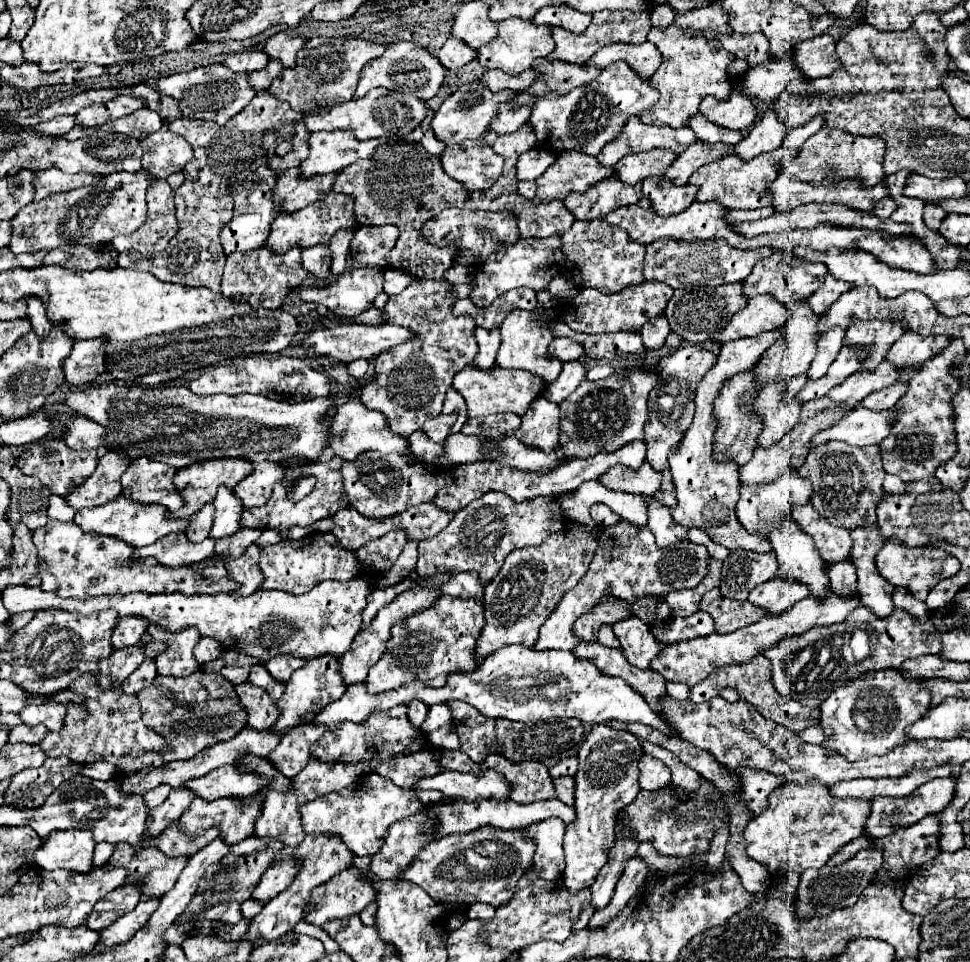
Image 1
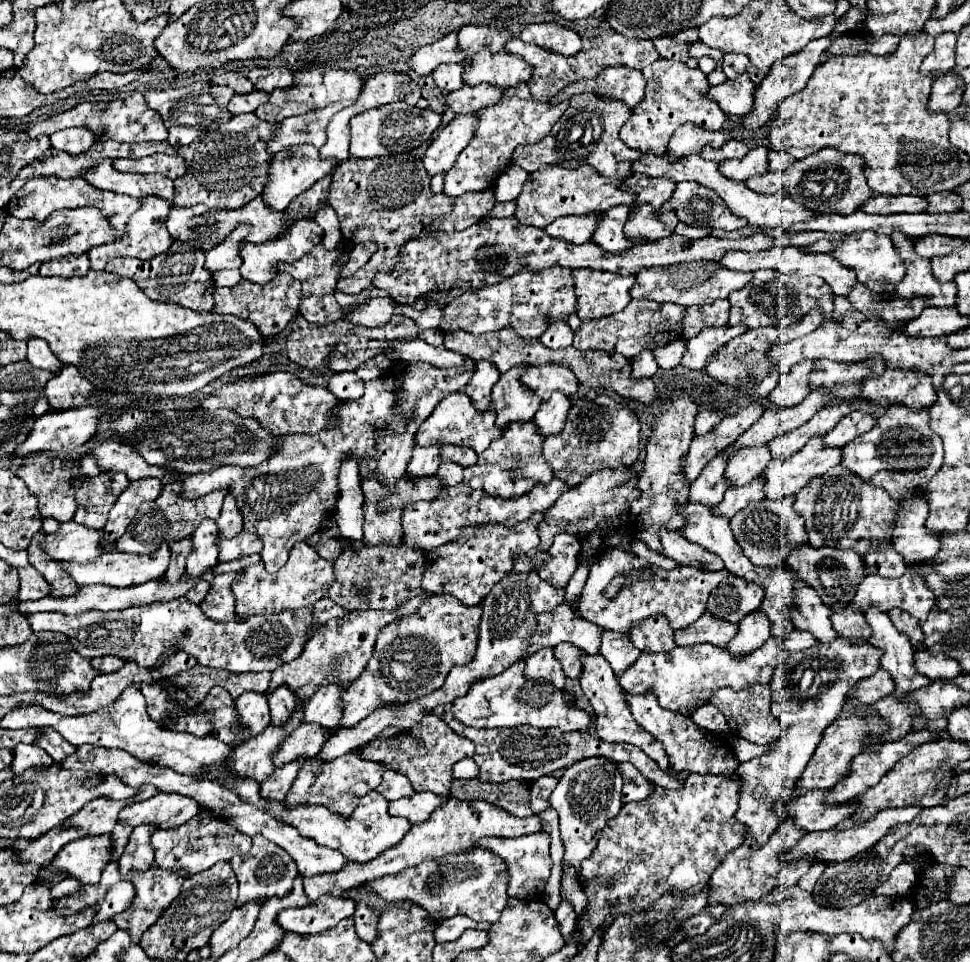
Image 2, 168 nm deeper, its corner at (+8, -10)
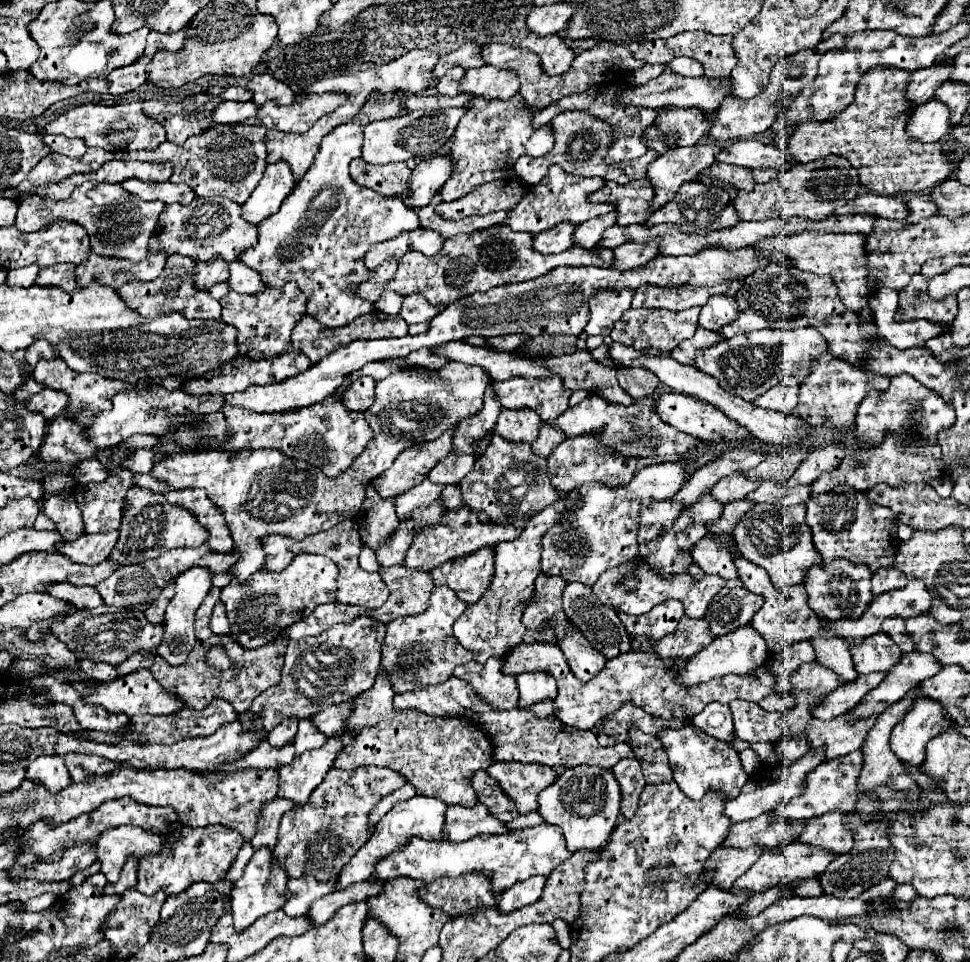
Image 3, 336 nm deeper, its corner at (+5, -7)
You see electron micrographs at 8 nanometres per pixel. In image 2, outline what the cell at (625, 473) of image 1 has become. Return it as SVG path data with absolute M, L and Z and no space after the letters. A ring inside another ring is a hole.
M604 469L602 473L594 473L594 477L588 477L586 481L582 481L582 485L572 487L570 491L562 493L562 497L544 511L544 519L540 521L538 529L540 529L540 545L538 549L532 549L530 553L518 557L514 561L512 573L530 573L534 569L532 557L536 553L544 553L550 549L554 537L558 533L588 533L590 529L594 529L598 525L598 521L606 521L606 517L614 517L614 513L622 513L630 507L630 501L634 501L634 497L638 497L638 489L636 489L636 481L638 481L638 473L634 469ZM630 477L628 483L624 483Z

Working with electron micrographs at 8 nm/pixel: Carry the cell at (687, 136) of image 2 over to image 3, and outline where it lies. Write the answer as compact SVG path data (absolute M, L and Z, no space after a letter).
M695 144L687 148L675 146L673 150L661 154L653 164L649 164L647 178L655 188L653 210L673 200L683 182L695 180L701 170L712 166L720 151L715 144Z

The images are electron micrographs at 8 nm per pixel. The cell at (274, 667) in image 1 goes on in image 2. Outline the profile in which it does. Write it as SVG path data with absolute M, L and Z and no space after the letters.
M280 687L278 691L270 693L268 703L270 703L270 715L272 715L270 725L274 725L274 727L282 727L296 711L294 693L290 693L290 689L286 689L286 687Z

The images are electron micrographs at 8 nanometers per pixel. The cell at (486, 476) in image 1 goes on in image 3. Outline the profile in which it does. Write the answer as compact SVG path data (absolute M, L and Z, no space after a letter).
M465 504L457 510L445 510L437 526L425 526L417 530L413 538L413 546L407 550L405 564L415 570L431 572L441 562L471 554L473 550L479 550L483 546L495 546L503 540L517 538L517 534L521 534L521 530L525 528L525 522L527 522L527 516L517 518L513 524L507 524L507 526L501 526L499 522L477 522L477 518L473 518L473 510L469 510L469 506Z

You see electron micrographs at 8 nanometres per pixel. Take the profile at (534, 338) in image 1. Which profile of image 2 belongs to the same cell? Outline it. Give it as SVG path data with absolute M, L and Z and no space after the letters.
M510 369L510 373L502 373L498 385L494 385L492 403L496 409L496 427L504 429L510 423L532 421L540 403L538 397L530 393L530 389L522 389L518 377L526 369Z

